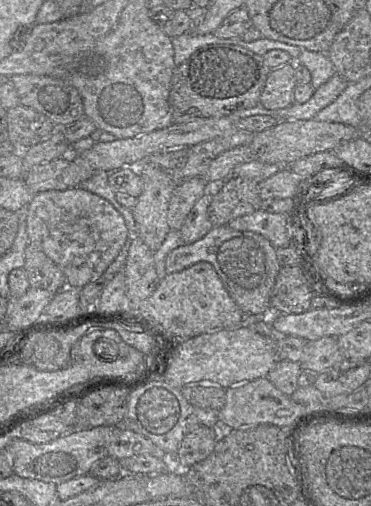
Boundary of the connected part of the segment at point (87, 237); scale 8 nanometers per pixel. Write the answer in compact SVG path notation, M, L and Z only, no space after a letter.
M82 188L50 190L33 195L28 203L26 230L29 242L60 267L67 286L73 289L82 289L100 278L130 240L130 231L122 214L106 199Z

